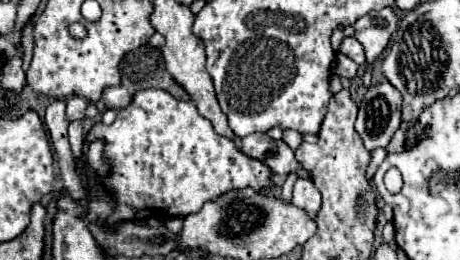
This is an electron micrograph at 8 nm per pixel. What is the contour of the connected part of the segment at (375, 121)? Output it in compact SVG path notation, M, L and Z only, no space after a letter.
M381 82L371 86L361 104L355 130L363 138L363 144L369 152L375 148L385 148L397 128L401 126L401 94L389 84Z

